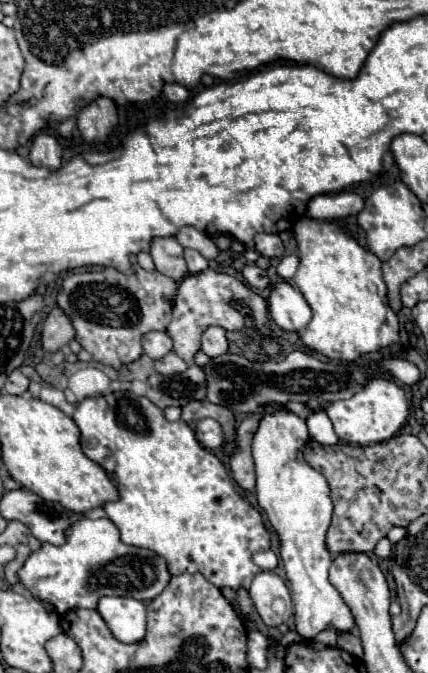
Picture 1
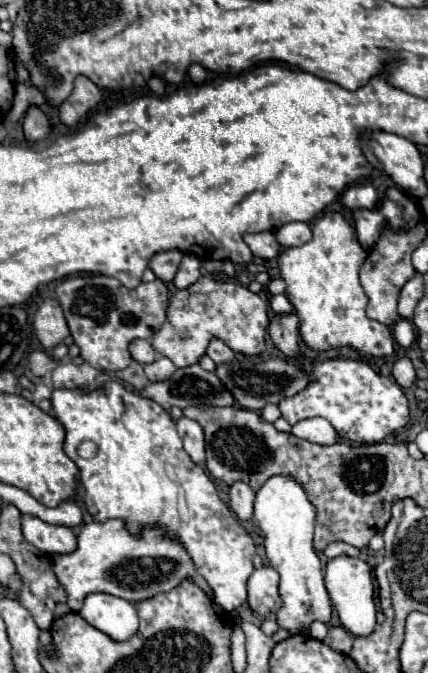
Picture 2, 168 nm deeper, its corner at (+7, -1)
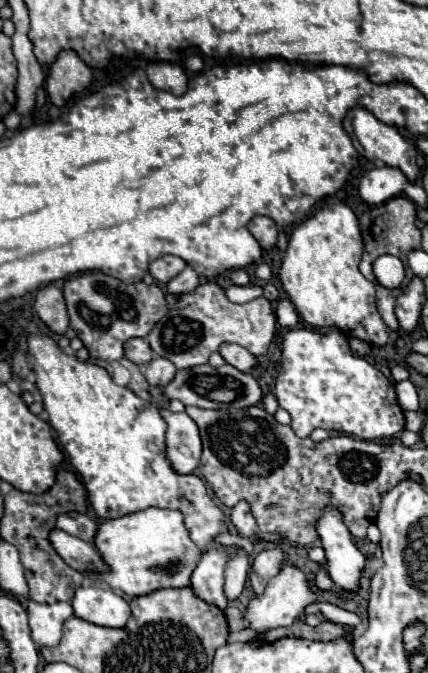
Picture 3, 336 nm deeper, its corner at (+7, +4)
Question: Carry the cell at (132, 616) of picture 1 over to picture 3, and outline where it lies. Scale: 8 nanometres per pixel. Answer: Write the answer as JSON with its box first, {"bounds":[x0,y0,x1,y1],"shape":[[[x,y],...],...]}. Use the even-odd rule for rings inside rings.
{"bounds":[72,588,132,628],"shape":[[[78,588],[72,598],[72,608],[78,618],[108,628],[124,628],[132,616],[128,602],[110,588]]]}

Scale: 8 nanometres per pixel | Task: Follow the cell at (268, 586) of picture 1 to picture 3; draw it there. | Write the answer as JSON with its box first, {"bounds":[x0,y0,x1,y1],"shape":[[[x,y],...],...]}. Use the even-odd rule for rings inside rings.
{"bounds":[250,548,286,594],"shape":[[[266,548],[254,556],[252,570],[250,570],[250,582],[256,594],[264,592],[268,580],[274,578],[282,570],[284,562],[286,562],[286,554],[282,548]]]}

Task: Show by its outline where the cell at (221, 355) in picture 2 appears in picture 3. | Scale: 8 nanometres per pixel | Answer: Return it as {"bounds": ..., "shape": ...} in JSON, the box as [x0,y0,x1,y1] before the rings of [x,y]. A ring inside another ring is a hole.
{"bounds":[220,344,260,372],"shape":[[[224,344],[220,348],[220,354],[224,356],[224,360],[230,366],[234,366],[234,368],[238,368],[242,372],[250,372],[250,370],[254,370],[254,368],[260,366],[258,360],[256,360],[256,356],[250,354],[246,348],[238,346],[238,344]]]}

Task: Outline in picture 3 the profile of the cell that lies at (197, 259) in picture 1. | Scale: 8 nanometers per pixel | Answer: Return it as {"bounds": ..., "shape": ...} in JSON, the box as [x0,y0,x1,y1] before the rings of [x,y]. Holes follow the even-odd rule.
{"bounds":[166,266,200,296],"shape":[[[186,266],[186,270],[182,270],[176,278],[172,278],[166,284],[166,290],[174,296],[182,296],[184,292],[194,292],[198,284],[200,284],[200,276],[190,266]]]}

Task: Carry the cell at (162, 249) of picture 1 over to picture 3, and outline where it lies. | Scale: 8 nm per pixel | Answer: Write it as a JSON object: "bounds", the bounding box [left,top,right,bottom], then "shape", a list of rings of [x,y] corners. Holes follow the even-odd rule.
{"bounds":[150,256,186,284],"shape":[[[162,256],[150,264],[150,274],[158,284],[166,284],[186,268],[186,262],[178,256]]]}

